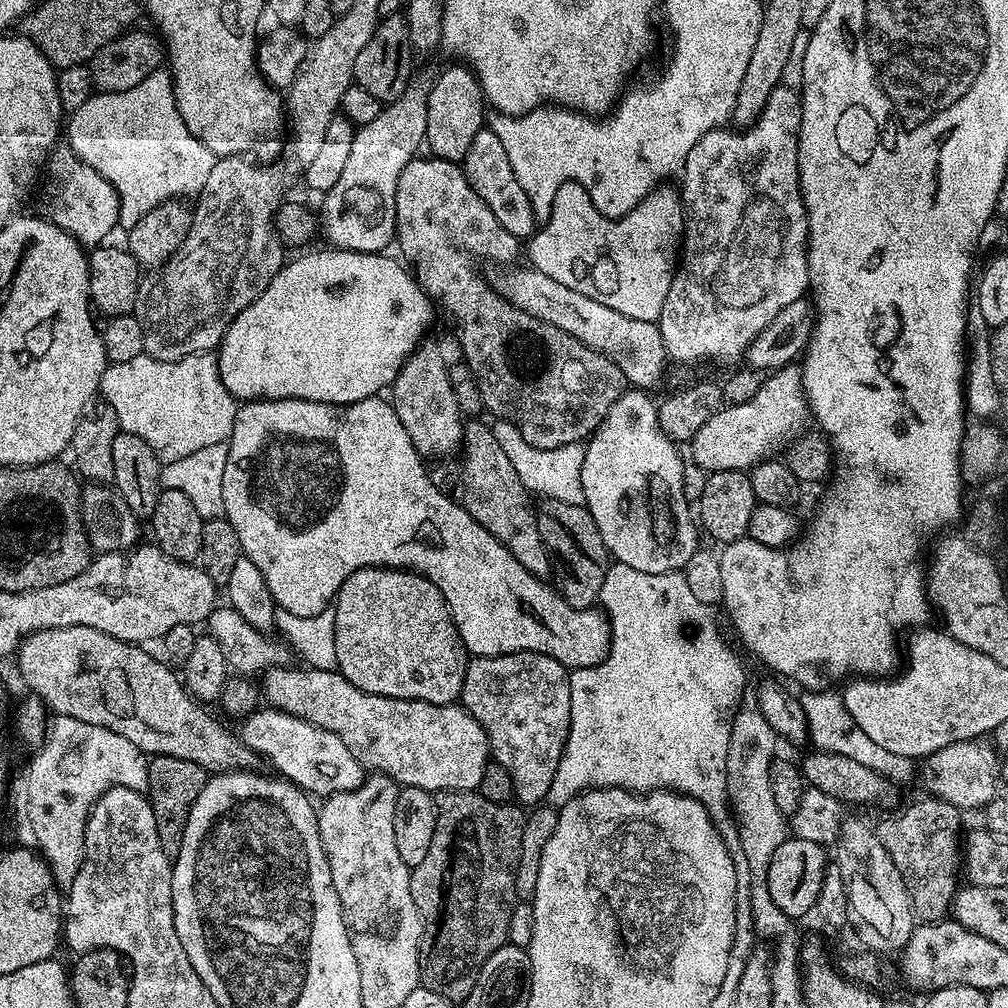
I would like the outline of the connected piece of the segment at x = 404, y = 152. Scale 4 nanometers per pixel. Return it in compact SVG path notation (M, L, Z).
M417 86L408 87L399 100L393 100L387 106L381 107L378 118L374 118L374 122L366 122L359 125L356 129L356 137L354 138L354 147L350 150L350 155L346 161L346 166L342 170L342 175L338 177L338 182L334 182L334 186L330 186L330 190L323 193L324 200L318 207L319 231L324 234L325 238L329 240L329 245L332 248L343 248L346 252L379 252L383 253L388 250L388 247L393 247L396 239L396 216L395 216L395 190L396 183L399 180L399 175L402 170L406 170L406 166L413 159L418 156L422 145L425 143L424 135L426 134L426 110L428 109L428 88L416 88Z

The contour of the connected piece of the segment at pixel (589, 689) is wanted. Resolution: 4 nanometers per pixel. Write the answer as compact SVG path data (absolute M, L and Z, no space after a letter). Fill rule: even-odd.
M615 562L609 563L606 570L606 582L602 582L602 590L600 591L600 598L598 601L599 607L602 609L605 616L608 618L608 625L612 627L612 645L608 651L608 657L601 664L595 664L589 668L574 668L571 669L568 681L570 682L570 730L568 731L568 737L566 738L566 746L564 747L564 753L562 758L558 762L558 771L554 774L554 782L550 782L550 790L548 791L547 803L552 806L562 806L566 802L570 802L574 797L580 795L582 792L587 792L589 788L624 788L628 792L634 792L637 794L643 794L645 792L680 792L684 796L694 798L698 802L702 802L702 806L706 806L706 814L710 814L710 822L714 822L714 830L718 830L718 834L722 834L722 842L726 842L726 850L730 854L730 862L734 862L739 865L741 863L744 851L742 850L742 842L740 841L740 835L738 834L738 826L736 825L736 818L732 815L732 803L728 801L728 775L726 774L726 758L728 757L728 750L730 748L730 730L732 729L732 720L736 717L737 708L741 707L744 696L744 668L740 665L738 657L732 653L730 645L724 641L724 636L720 633L720 628L716 625L716 620L712 617L713 609L702 602L698 602L694 598L692 591L686 584L686 578L683 571L667 572L666 574L642 574L642 570L633 570L631 566L625 564L617 564ZM650 578L662 578L664 580L664 586L662 586L662 592L666 592L666 598L668 602L648 602L648 598L652 596L646 596L646 586L644 582L648 584Z

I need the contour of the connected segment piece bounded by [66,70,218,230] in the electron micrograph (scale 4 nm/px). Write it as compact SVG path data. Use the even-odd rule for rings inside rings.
M168 70L150 74L138 82L138 86L125 92L97 91L86 102L86 106L81 106L67 117L66 144L74 150L79 160L86 162L86 166L96 170L102 178L106 178L106 182L110 182L110 186L114 186L120 199L119 227L124 230L134 227L138 218L150 214L150 210L162 202L199 196L218 159L206 146L202 146L202 142L198 142L198 138L194 138L194 134L190 134L186 122L182 122L182 114L178 114L172 74Z

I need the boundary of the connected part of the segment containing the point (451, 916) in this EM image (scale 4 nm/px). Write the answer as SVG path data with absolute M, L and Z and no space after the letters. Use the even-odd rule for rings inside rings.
M479 791L471 792L438 792L436 798L436 825L434 826L434 839L430 842L430 850L426 858L418 862L418 866L411 869L410 894L414 894L414 902L418 906L420 916L424 920L424 937L420 940L420 982L423 987L434 990L434 994L442 994L442 998L453 1002L463 1002L474 990L474 982L482 970L482 966L494 954L508 943L508 927L510 926L510 914L518 903L516 894L516 871L518 870L518 858L522 854L522 830L526 819L525 813L515 803L499 804L490 802L490 798L481 796Z

